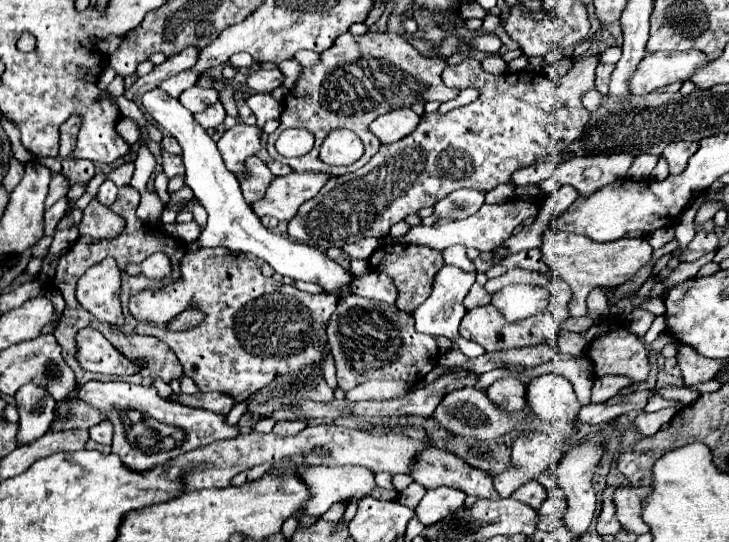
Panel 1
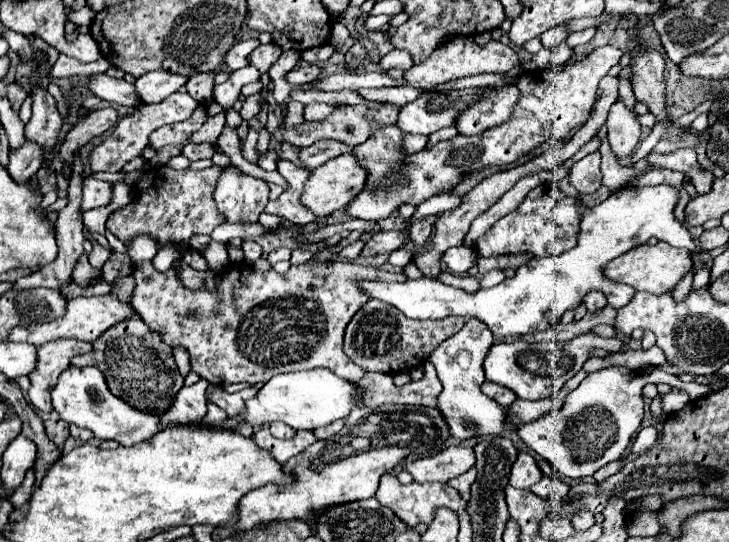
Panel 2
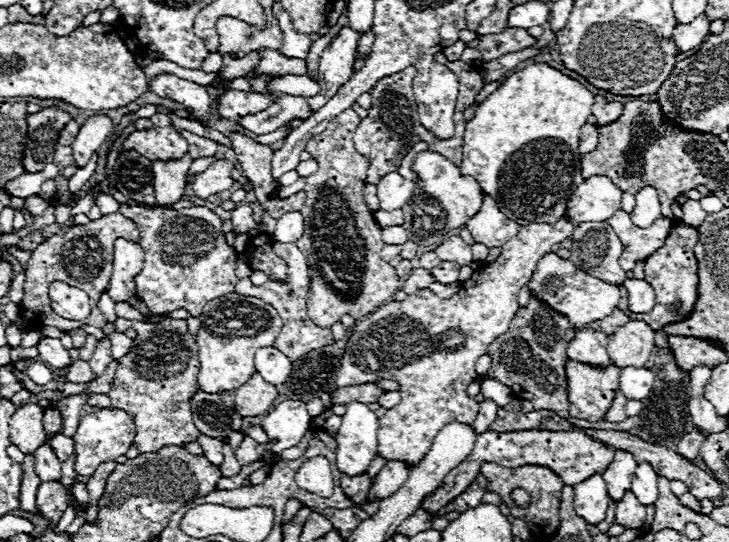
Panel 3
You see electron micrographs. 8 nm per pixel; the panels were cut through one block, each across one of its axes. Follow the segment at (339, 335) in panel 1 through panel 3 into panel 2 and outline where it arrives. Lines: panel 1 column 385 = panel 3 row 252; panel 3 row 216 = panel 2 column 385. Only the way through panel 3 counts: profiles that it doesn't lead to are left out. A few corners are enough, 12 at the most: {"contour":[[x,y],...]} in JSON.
{"contour":[[380,300],[352,316],[344,352],[366,372],[412,372],[464,326]]}

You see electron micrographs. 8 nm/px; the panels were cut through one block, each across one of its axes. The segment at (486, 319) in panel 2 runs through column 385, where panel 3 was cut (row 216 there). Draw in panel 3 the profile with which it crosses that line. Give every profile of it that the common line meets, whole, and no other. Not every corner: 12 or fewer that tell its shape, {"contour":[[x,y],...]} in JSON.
{"contour":[[288,212],[274,230],[276,242],[296,242],[304,234],[300,212]]}

